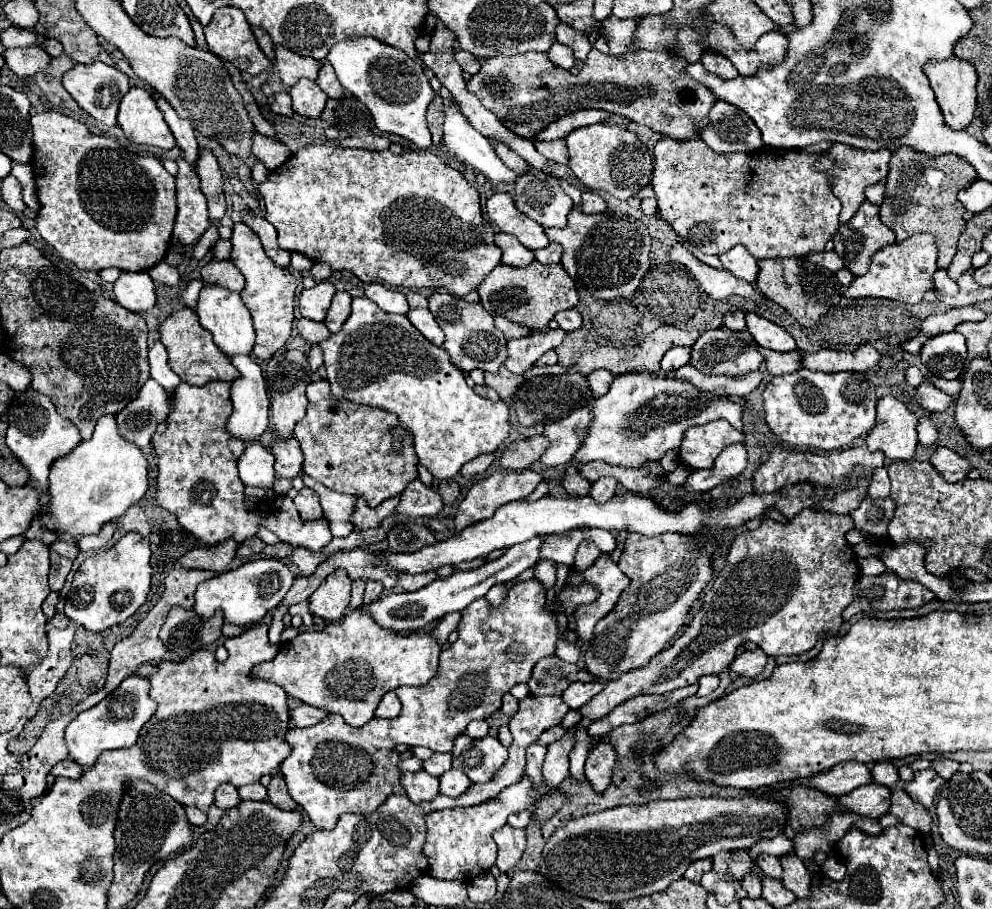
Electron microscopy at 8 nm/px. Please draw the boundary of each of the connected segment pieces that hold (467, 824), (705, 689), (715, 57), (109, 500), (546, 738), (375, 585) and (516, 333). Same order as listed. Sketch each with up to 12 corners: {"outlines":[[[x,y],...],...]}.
{"outlines":[[[528,777],[476,807],[426,817],[428,873],[468,883],[496,863],[492,833],[544,787]],[[716,675],[698,679],[696,695],[710,695],[718,687]],[[704,53],[702,65],[722,79],[738,75],[732,61],[720,53]],[[102,417],[50,469],[42,523],[94,535],[144,497],[144,451]],[[560,725],[550,727],[536,743],[550,745],[564,735]],[[366,581],[364,603],[380,599],[384,585],[378,581]],[[496,317],[496,327],[508,341],[530,333],[528,327]]]}

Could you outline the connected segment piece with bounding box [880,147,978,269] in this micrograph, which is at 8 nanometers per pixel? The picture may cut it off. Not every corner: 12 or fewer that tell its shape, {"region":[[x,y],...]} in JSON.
{"region":[[900,147],[882,223],[906,241],[932,233],[948,269],[966,227],[956,193],[976,169]]}

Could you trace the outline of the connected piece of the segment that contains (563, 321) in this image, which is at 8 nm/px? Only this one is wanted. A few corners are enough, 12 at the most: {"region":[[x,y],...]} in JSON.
{"region":[[576,309],[560,311],[554,319],[560,329],[574,331],[582,325]]}

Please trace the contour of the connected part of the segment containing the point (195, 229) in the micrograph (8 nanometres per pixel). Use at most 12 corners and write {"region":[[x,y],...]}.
{"region":[[176,163],[174,237],[194,245],[212,223],[196,171]]}

